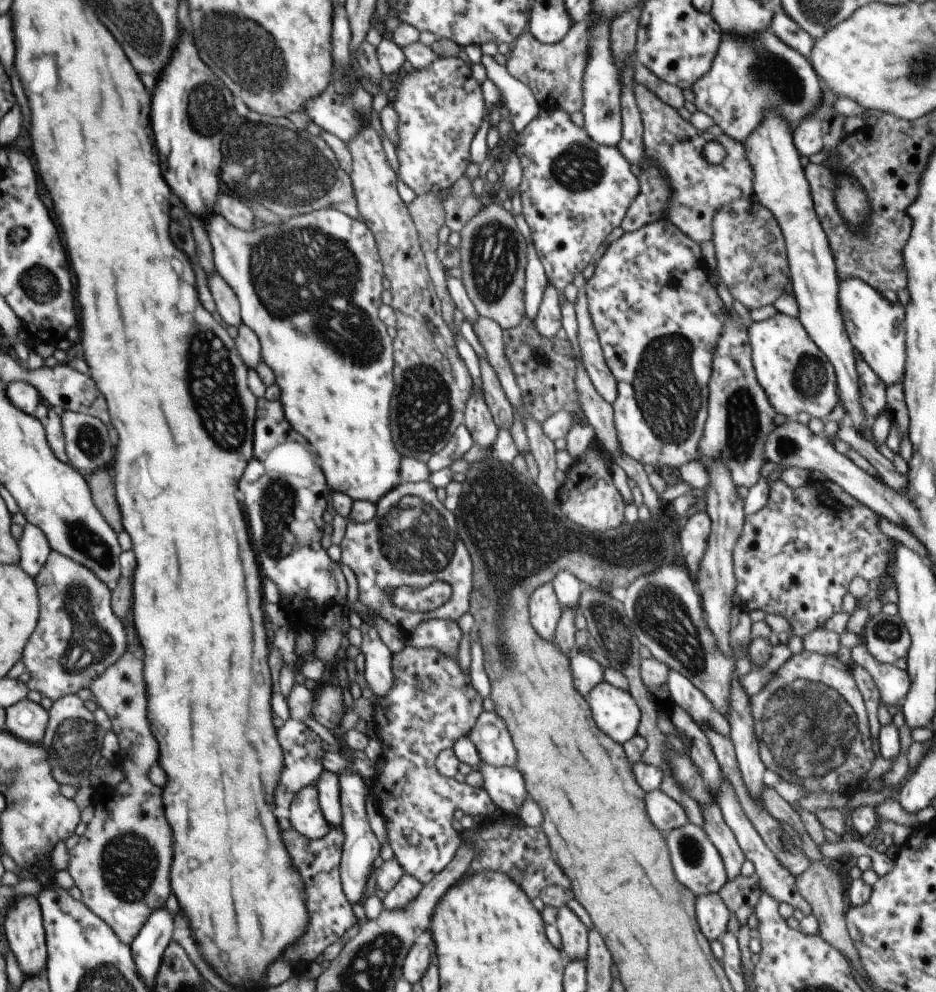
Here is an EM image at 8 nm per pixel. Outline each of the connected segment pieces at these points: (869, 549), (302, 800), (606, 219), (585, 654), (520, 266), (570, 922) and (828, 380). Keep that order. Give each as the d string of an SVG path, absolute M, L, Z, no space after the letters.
M782 480L774 482L769 490L768 504L758 510L756 514L750 514L745 516L744 525L733 549L733 572L736 580L736 589L734 594L738 595L741 604L748 608L748 611L761 610L767 614L780 615L786 618L791 625L791 635L798 636L802 639L802 636L806 636L808 632L812 632L817 627L823 627L824 624L837 613L840 613L843 606L843 598L849 592L849 585L853 578L860 577L870 582L871 580L882 583L887 580L887 570L894 558L894 544L895 541L888 538L886 534L880 532L878 528L878 516L866 506L852 506L847 508L842 503L832 498L829 492L824 488L824 482L818 481L816 483L809 481L800 488L790 488L786 486Z
M314 785L302 788L290 804L290 824L298 834L308 840L320 839L328 834L330 826L322 814L318 792Z
M543 107L523 132L515 134L514 140L521 165L521 180L517 185L521 212L530 228L532 245L549 284L563 292L578 273L595 262L598 248L607 241L612 230L621 227L630 204L638 196L639 181L617 146L596 144L583 127L572 124L570 115L558 108Z
M580 650L578 656L570 659L571 674L573 677L574 688L584 696L588 698L590 690L602 682L603 667L590 657L590 650Z
M487 200L480 212L470 218L459 233L461 241L457 249L460 252L462 284L478 315L494 320L503 330L516 328L525 316L526 240L519 232L514 216L499 201Z
M560 906L557 914L555 926L562 936L561 949L568 958L585 961L588 949L586 926L568 906Z
M776 312L776 316L754 321L747 329L755 374L771 407L790 421L796 421L801 412L826 418L839 402L834 368L810 340L800 320Z

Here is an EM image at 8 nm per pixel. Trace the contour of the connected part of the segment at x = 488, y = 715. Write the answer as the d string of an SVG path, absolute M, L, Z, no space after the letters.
M483 711L467 736L478 750L481 763L494 767L514 766L516 748L504 720L494 712Z

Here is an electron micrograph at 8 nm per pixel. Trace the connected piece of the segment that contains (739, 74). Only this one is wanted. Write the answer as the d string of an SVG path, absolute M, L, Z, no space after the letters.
M770 27L756 34L754 40L722 32L710 71L698 78L690 89L698 111L713 118L723 134L742 144L762 124L766 110L780 112L790 132L794 132L800 120L814 114L824 99L824 87L810 61L786 46Z

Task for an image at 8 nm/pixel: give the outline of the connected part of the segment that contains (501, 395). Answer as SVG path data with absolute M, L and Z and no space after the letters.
M479 358L483 396L498 430L510 430L514 424L513 407L488 360Z

